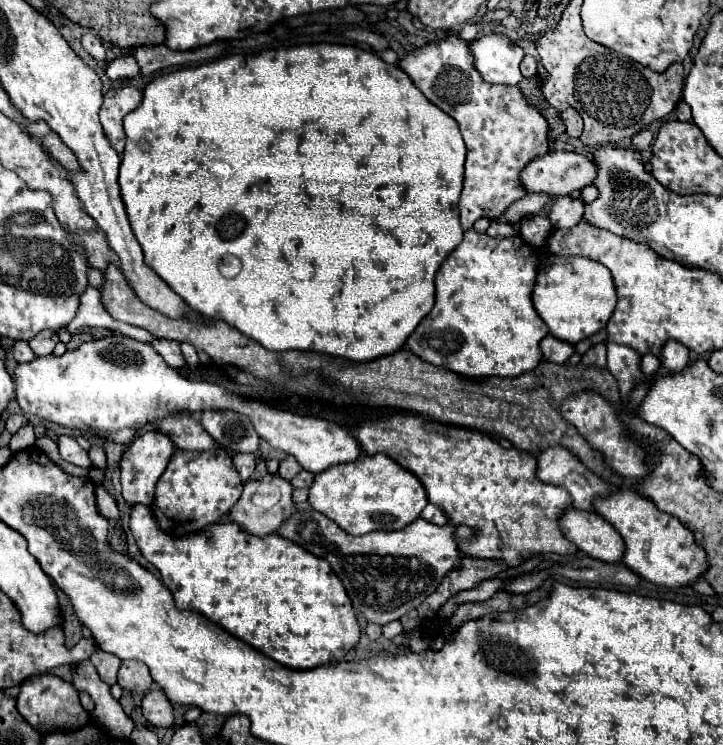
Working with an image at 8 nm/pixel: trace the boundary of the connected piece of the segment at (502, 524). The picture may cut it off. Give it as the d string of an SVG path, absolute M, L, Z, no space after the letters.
M392 416L388 420L376 420L362 424L356 430L356 440L360 442L366 454L386 454L396 460L402 468L408 468L426 488L428 502L444 510L452 526L470 526L474 536L458 542L458 548L466 556L484 558L484 560L502 560L506 566L516 568L522 560L528 560L536 554L556 552L560 556L576 554L578 548L568 542L558 526L560 516L572 506L570 494L564 488L544 484L536 476L538 460L518 448L502 448L484 432L472 432L464 428L448 428L436 422L424 420L420 416Z

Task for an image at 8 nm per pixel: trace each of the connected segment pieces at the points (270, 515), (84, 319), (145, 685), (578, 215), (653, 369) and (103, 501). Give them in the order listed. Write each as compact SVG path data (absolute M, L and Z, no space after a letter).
M268 474L266 480L276 484L282 492L282 498L276 506L272 506L270 510L254 506L250 498L256 492L260 482L248 480L244 484L240 500L230 510L230 520L236 522L240 526L240 530L244 530L248 534L268 536L272 532L276 532L276 526L280 526L294 512L294 502L292 502L292 490L294 488L292 488L292 484L288 480L284 480L280 474Z
M86 286L86 290L82 292L78 312L76 312L74 320L68 324L70 332L74 332L78 328L84 328L84 326L100 326L100 328L116 330L116 332L122 332L122 334L126 334L126 336L130 336L134 340L140 340L140 342L156 340L146 330L140 330L140 328L134 328L134 326L128 326L128 324L116 322L114 318L110 318L106 308L100 304L100 292L96 288L92 288L92 286Z
M126 660L118 672L118 684L130 692L148 692L152 688L152 676L146 664L136 660Z
M560 196L548 208L548 218L554 228L572 228L582 220L584 204L580 198L574 196Z
M646 354L642 357L641 368L646 376L654 376L658 373L660 367L660 360L657 356Z
M96 488L96 502L98 502L98 510L108 518L108 520L116 520L120 524L120 514L118 514L118 506L114 502L114 498L102 488Z

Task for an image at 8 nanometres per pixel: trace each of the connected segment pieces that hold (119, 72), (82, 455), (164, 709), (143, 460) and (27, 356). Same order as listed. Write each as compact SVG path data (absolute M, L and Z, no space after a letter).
M128 54L128 56L112 60L108 64L106 74L108 74L110 80L132 80L132 78L136 78L140 74L140 68L136 64L136 58L132 54Z
M60 436L58 446L60 446L60 454L66 462L76 464L80 468L94 468L94 464L88 458L88 452L84 448L80 448L80 444L72 436Z
M150 690L144 700L142 700L142 714L144 718L154 724L154 726L172 726L174 716L172 716L172 704L164 696L162 690Z
M150 430L150 432L144 432L142 436L138 436L130 444L130 448L122 454L122 460L120 460L122 496L124 496L124 500L130 506L134 506L134 504L152 504L156 482L162 476L164 468L168 466L170 456L174 454L174 450L176 450L176 446L174 446L174 442L166 434L160 434L160 432Z
M16 342L12 346L12 352L14 352L16 362L30 362L32 358L36 358L34 352L32 352L32 348L28 346L28 342Z

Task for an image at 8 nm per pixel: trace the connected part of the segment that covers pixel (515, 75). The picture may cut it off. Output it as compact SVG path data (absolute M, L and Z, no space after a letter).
M482 34L470 42L474 68L490 84L518 84L522 80L522 48L504 34Z

